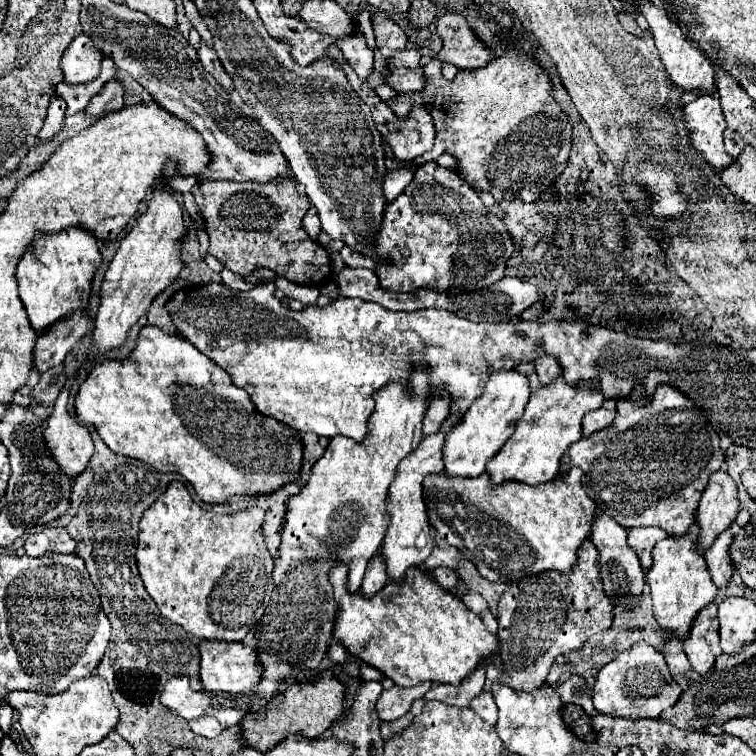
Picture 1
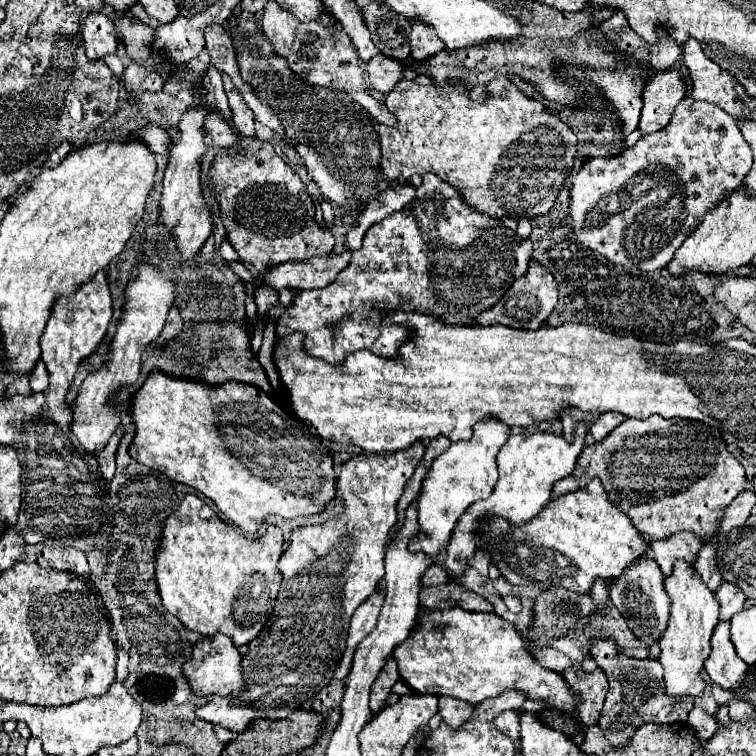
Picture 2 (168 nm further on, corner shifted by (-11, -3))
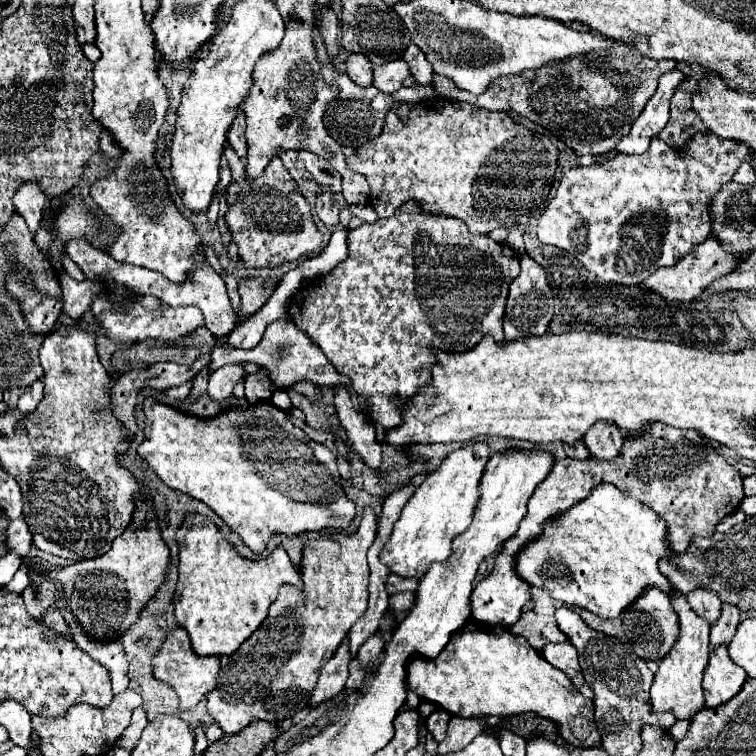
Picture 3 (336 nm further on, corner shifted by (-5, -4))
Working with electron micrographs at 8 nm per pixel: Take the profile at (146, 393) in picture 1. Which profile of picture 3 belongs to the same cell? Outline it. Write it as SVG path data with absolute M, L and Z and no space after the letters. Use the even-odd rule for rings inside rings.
M148 397L144 401L144 413L146 425L150 427L150 439L140 443L140 457L150 463L170 489L206 503L232 531L240 535L250 551L262 553L274 533L296 537L306 531L350 527L356 515L356 505L346 497L340 485L336 455L332 455L324 445L314 443L272 403L228 409L218 417L204 421Z

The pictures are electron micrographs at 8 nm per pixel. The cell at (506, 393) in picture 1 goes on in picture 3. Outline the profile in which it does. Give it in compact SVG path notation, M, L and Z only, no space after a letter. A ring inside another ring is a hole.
M476 443L450 453L442 465L426 475L424 483L404 505L392 535L382 547L380 561L388 565L390 573L398 577L422 579L434 561L448 561L452 553L452 539L464 533L472 521L478 503L478 483L488 461L488 445Z

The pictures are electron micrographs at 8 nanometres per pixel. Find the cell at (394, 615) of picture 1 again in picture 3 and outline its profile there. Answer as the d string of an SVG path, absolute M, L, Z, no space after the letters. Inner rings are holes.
M468 621L460 629L460 639L454 639L454 647L446 647L430 661L410 661L408 687L456 717L510 717L532 711L554 721L568 745L582 749L600 745L602 735L594 725L592 701L574 689L570 679L532 649L524 637L502 627L486 629Z

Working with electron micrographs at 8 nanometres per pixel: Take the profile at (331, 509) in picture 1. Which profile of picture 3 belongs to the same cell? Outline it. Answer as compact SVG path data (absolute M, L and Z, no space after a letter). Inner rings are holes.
M366 507L358 533L328 535L328 537L320 537L308 543L308 547L304 549L304 559L302 559L302 569L300 569L304 589L298 591L296 587L290 587L290 585L280 589L280 595L270 607L266 621L260 625L258 631L254 631L248 637L248 641L234 655L230 655L228 665L220 669L220 689L214 689L206 695L208 711L226 735L236 735L254 719L282 723L284 719L290 719L298 711L308 707L308 697L314 689L320 669L324 667L326 659L330 659L336 653L344 635L350 631L354 621L362 617L362 613L368 607L366 551L374 543L376 531L378 531L376 515L370 507ZM282 655L290 655L290 657L282 661Z

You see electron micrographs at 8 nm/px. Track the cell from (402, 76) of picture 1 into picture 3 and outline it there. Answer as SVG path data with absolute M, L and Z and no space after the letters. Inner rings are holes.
M352 53L346 59L346 75L360 87L368 87L372 81L372 65L366 57Z

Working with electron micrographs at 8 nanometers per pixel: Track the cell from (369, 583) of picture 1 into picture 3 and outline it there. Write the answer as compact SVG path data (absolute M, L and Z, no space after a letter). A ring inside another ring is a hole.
M342 643L340 649L334 653L334 657L322 667L316 687L310 695L310 707L318 707L322 701L338 695L344 689L344 683L348 679L348 663L350 663L350 655L346 651L348 645Z

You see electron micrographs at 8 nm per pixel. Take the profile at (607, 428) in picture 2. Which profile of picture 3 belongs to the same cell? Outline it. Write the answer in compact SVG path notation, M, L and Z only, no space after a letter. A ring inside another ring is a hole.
M596 423L584 437L584 443L592 457L596 459L614 459L622 449L622 433L608 423Z

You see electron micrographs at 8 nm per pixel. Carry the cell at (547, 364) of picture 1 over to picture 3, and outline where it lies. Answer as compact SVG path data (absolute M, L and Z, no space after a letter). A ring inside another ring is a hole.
M578 441L572 447L570 445L564 445L564 449L566 449L566 455L570 459L588 459L590 457L590 453L588 453L588 449L586 449L586 445L582 441Z

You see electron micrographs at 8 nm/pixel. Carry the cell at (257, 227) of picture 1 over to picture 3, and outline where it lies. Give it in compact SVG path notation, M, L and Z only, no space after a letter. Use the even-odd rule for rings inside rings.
M276 157L266 167L264 175L254 181L228 185L226 227L238 245L238 255L246 267L274 267L292 263L320 249L322 233L318 233L310 205L298 191L298 185Z

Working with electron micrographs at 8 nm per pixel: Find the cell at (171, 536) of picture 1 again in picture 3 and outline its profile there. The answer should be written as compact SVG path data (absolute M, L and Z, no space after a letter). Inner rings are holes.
M190 515L182 523L178 529L178 545L176 623L188 631L192 649L200 657L232 655L262 625L282 585L288 583L302 589L300 573L282 547L268 559L248 561L240 557L234 547L222 539L216 525L202 515Z

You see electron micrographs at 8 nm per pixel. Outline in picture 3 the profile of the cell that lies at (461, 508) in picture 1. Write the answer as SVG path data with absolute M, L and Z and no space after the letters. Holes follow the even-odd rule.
M598 485L588 499L580 501L564 515L548 521L544 525L544 535L528 543L516 559L518 575L532 587L546 589L554 599L568 605L580 605L602 619L620 617L648 587L656 587L672 595L670 581L660 573L658 561L672 559L672 549L668 543L666 521L662 521L648 505L622 495L614 485Z

